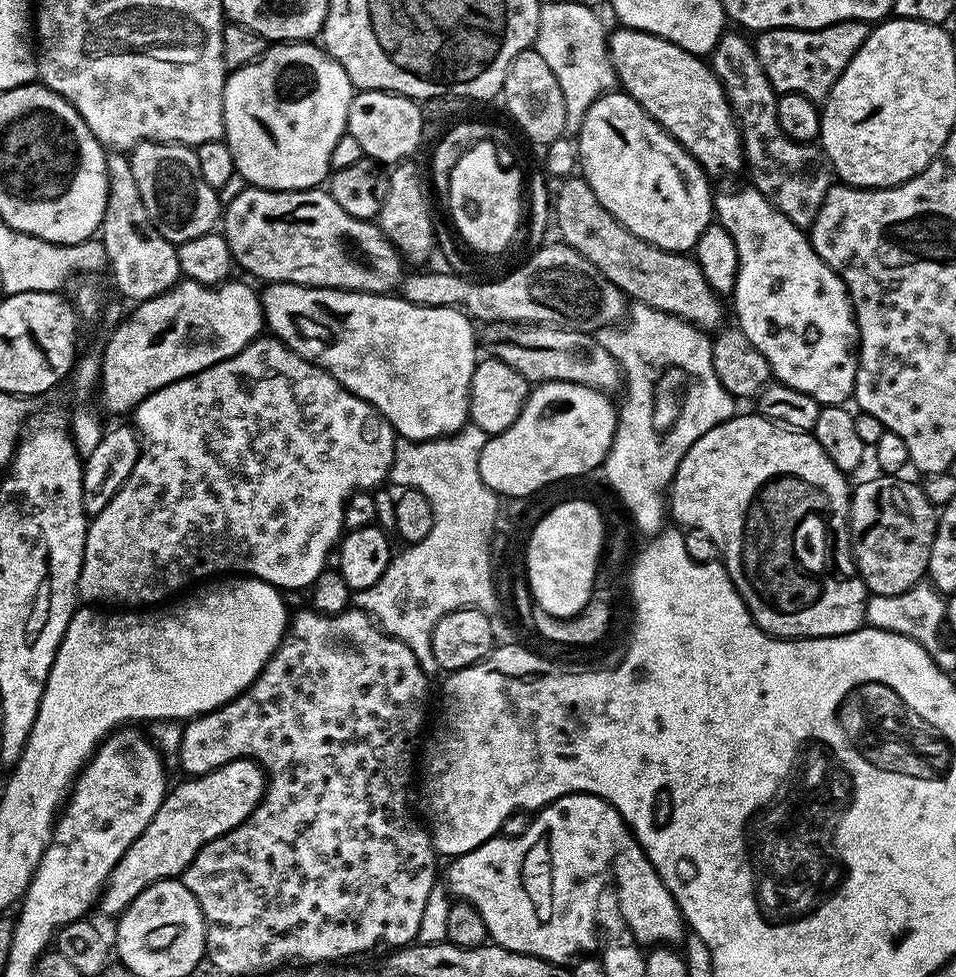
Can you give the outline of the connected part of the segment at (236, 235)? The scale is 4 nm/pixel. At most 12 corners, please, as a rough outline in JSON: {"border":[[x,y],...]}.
{"border":[[323,187],[223,209],[263,282],[388,294],[405,261]]}

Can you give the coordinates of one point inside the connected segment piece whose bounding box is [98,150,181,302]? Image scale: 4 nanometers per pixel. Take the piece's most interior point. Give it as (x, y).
(144, 263)

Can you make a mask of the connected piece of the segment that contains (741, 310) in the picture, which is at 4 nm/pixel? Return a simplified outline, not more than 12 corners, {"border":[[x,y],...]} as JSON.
{"border":[[757,188],[717,191],[741,332],[822,406],[856,391],[844,281]]}

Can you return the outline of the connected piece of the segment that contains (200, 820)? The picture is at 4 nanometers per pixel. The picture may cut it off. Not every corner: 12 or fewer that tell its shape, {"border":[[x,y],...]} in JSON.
{"border":[[235,760],[184,778],[108,875],[119,917],[152,883],[260,805],[266,773]]}

